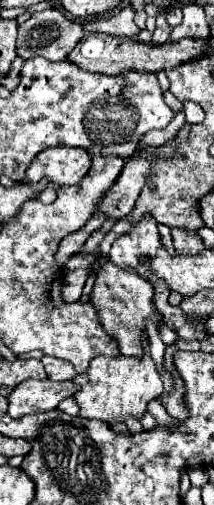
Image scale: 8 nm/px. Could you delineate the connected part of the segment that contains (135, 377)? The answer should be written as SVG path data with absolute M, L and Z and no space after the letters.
M143 343L141 357L95 357L87 371L75 377L81 389L75 395L75 401L81 407L81 417L87 419L101 419L109 423L111 419L125 421L127 417L141 417L147 409L147 403L163 393L163 379L155 367L155 361L149 355L149 343Z

